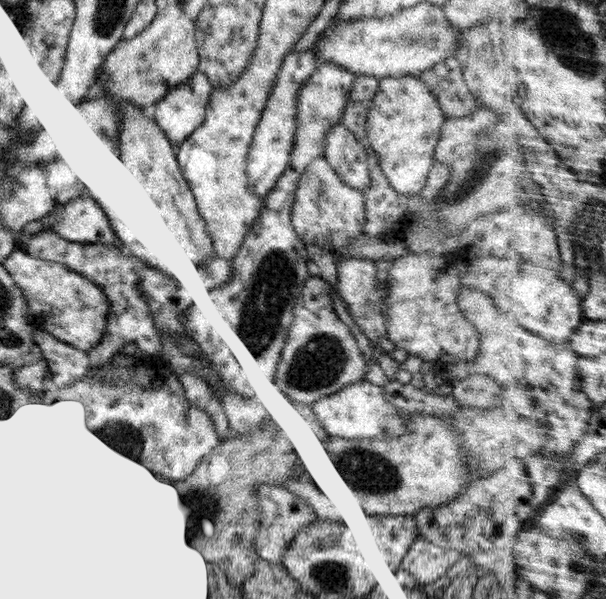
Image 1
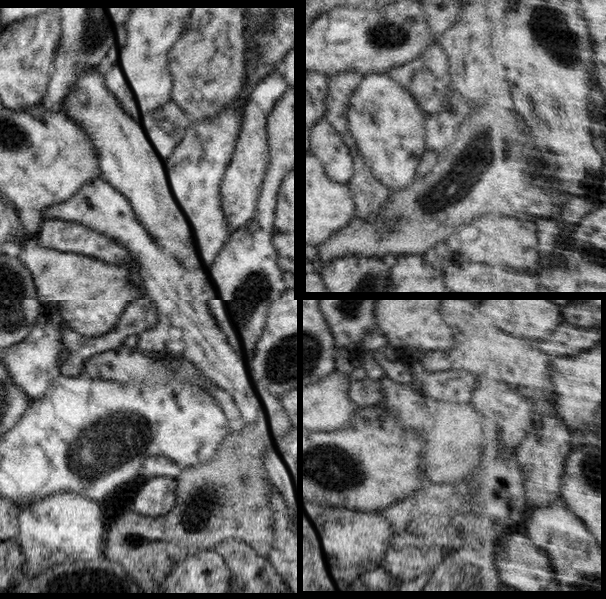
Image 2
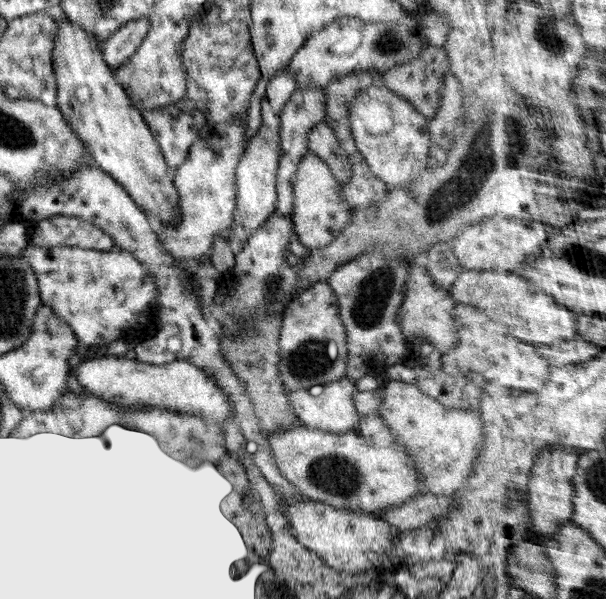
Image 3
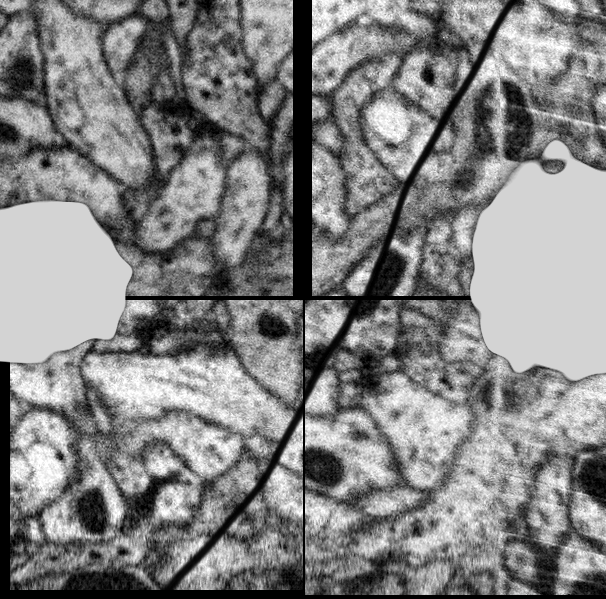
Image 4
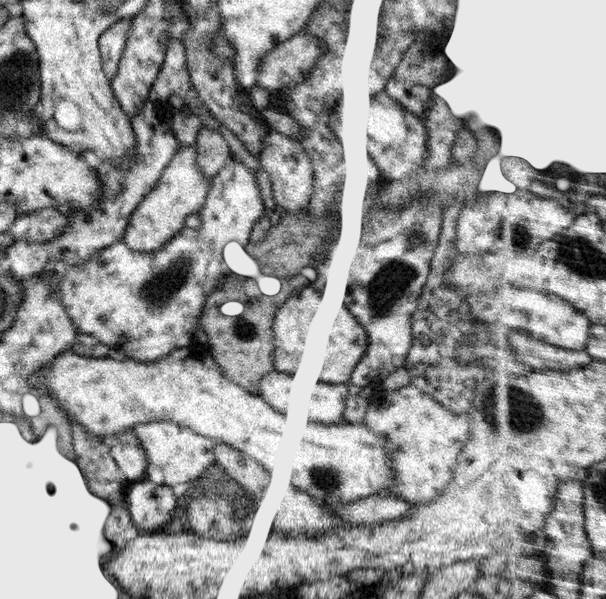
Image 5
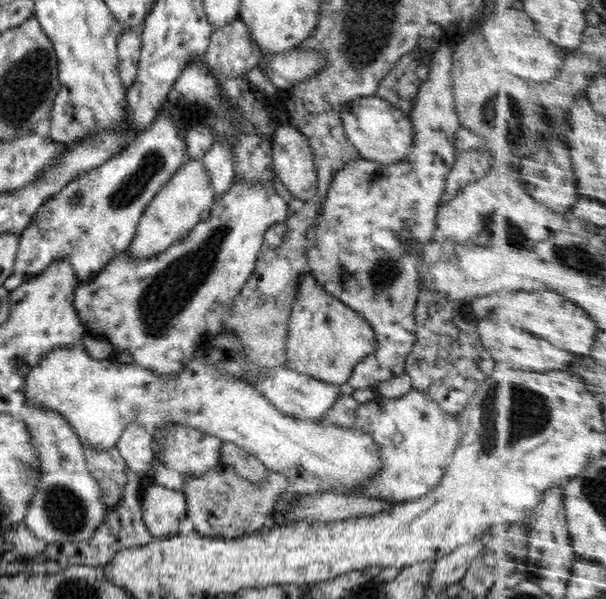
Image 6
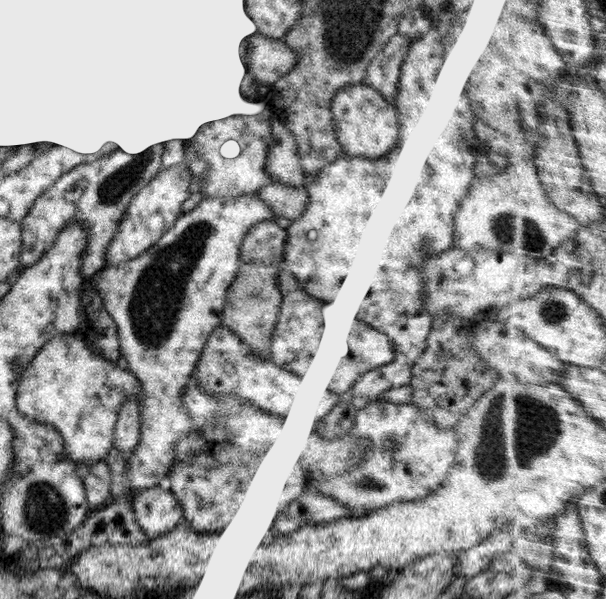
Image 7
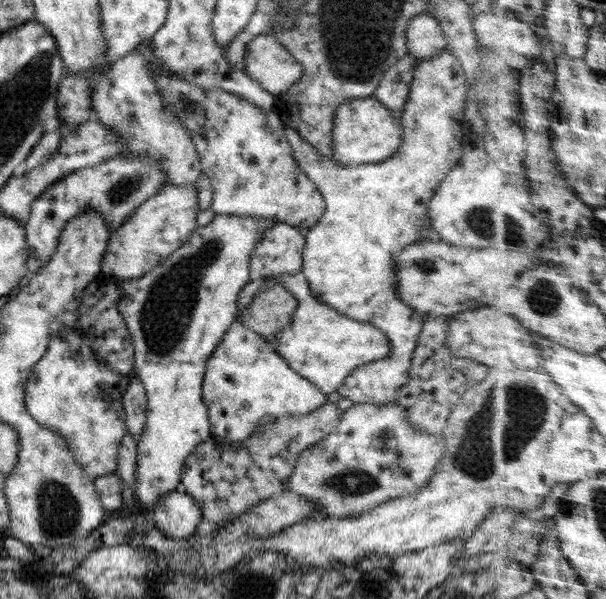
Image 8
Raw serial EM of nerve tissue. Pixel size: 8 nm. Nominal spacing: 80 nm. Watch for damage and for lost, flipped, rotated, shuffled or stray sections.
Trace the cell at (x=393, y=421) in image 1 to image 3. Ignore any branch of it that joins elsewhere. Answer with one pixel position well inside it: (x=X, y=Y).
(x=330, y=409)

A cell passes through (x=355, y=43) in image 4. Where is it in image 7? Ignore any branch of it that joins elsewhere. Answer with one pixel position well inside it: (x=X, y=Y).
(x=269, y=60)

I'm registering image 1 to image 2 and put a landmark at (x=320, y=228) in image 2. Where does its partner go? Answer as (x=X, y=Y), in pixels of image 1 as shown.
(x=328, y=230)

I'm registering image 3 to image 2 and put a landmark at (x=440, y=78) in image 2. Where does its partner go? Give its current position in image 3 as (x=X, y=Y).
(x=443, y=85)

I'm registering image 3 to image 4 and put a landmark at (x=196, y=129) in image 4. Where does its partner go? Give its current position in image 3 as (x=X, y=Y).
(x=203, y=131)

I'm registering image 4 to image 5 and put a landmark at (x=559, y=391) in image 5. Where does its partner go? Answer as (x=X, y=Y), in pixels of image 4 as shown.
(x=556, y=384)

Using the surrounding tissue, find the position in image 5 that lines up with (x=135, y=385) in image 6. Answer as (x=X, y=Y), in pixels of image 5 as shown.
(x=127, y=384)

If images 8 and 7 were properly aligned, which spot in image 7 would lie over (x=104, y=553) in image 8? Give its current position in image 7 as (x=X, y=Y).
(x=85, y=550)

